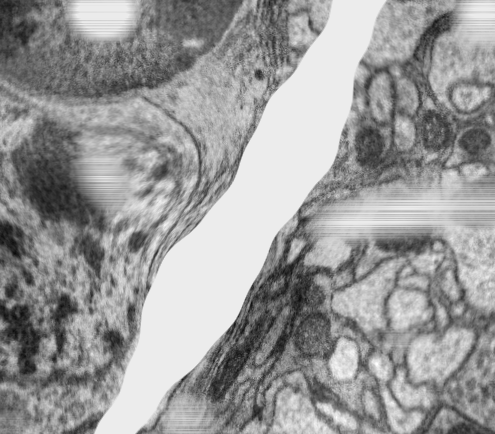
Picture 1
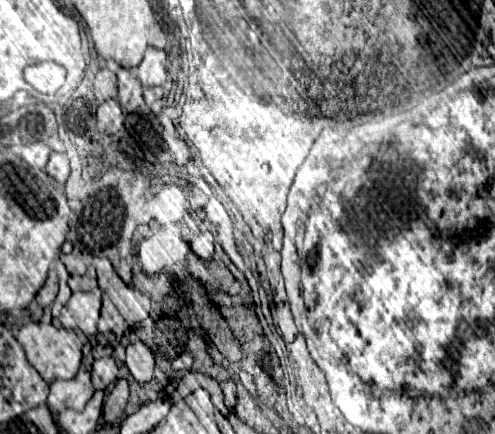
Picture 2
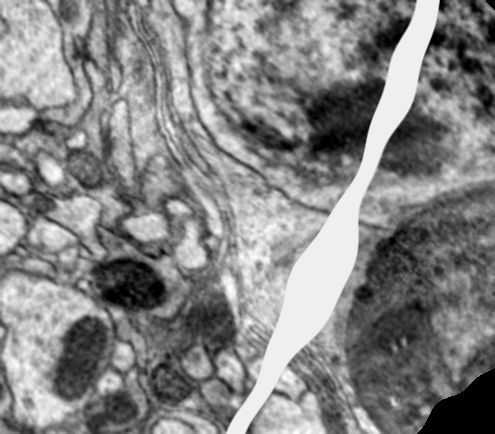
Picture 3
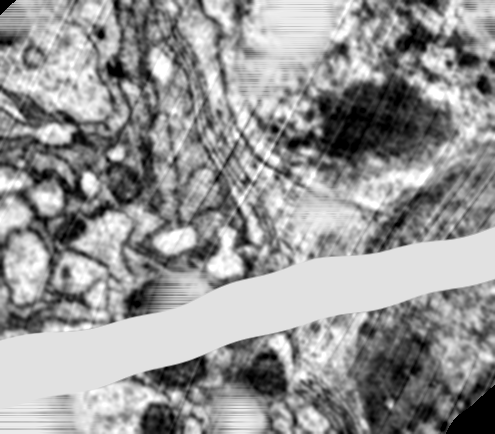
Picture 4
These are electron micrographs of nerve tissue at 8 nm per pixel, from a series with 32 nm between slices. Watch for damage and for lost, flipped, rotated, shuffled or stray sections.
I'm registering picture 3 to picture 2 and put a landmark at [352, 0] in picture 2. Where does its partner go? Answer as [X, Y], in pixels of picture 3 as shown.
[494, 310]

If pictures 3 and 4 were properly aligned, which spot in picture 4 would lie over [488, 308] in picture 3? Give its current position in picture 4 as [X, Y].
[482, 336]

